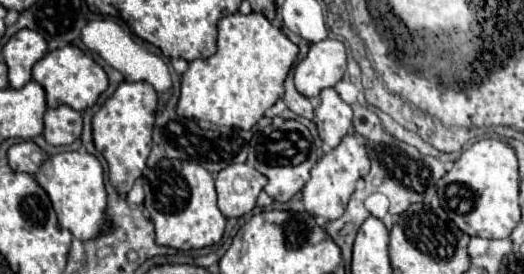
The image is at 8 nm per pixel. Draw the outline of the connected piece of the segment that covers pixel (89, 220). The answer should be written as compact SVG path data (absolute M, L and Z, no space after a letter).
M64 151L54 155L36 173L36 181L44 187L58 215L58 223L68 229L76 239L88 241L100 235L104 229L104 209L106 209L106 189L104 189L104 169L100 161L82 151Z

